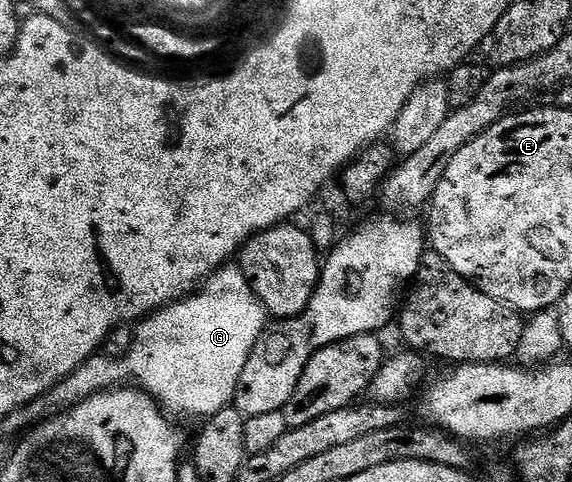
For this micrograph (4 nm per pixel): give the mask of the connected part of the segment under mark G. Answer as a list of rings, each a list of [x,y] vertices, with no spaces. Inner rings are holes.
[[[233,268],[218,269],[200,286],[199,291],[190,293],[172,305],[165,305],[144,318],[136,326],[133,345],[125,357],[113,358],[106,355],[90,357],[84,366],[76,369],[68,379],[60,381],[54,389],[47,391],[37,401],[32,401],[27,406],[28,412],[33,412],[37,419],[41,419],[46,415],[56,414],[68,406],[76,405],[77,402],[84,401],[86,397],[92,397],[95,393],[108,391],[122,383],[133,382],[152,394],[170,414],[182,413],[185,417],[208,419],[215,416],[219,410],[230,408],[234,404],[233,396],[236,393],[238,396],[242,388],[249,356],[263,336],[263,330],[266,328],[265,317],[267,318],[267,310],[254,295],[244,272],[240,268]]]

